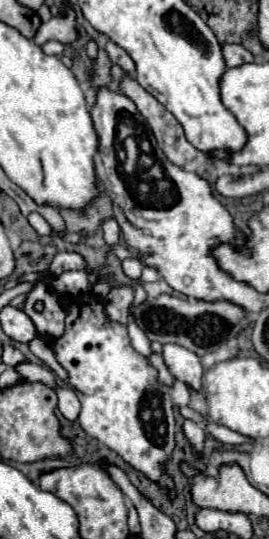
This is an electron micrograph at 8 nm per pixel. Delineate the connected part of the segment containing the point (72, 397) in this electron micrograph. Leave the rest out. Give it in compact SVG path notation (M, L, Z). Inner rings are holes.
M55 387L55 393L57 393L57 399L59 399L57 407L59 407L61 415L67 421L77 421L79 411L81 411L81 405L79 405L79 399L77 399L75 389L71 389L71 387Z

